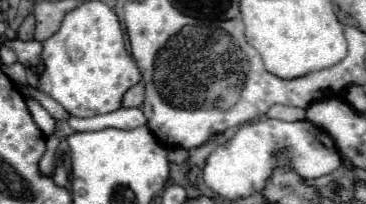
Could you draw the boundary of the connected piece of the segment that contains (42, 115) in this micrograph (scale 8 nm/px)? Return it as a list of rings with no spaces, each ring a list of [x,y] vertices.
[[[33,98],[27,100],[27,108],[29,108],[29,112],[31,112],[35,124],[41,128],[41,132],[43,132],[45,136],[51,136],[51,134],[55,132],[55,118],[53,118],[37,100],[33,100]]]

